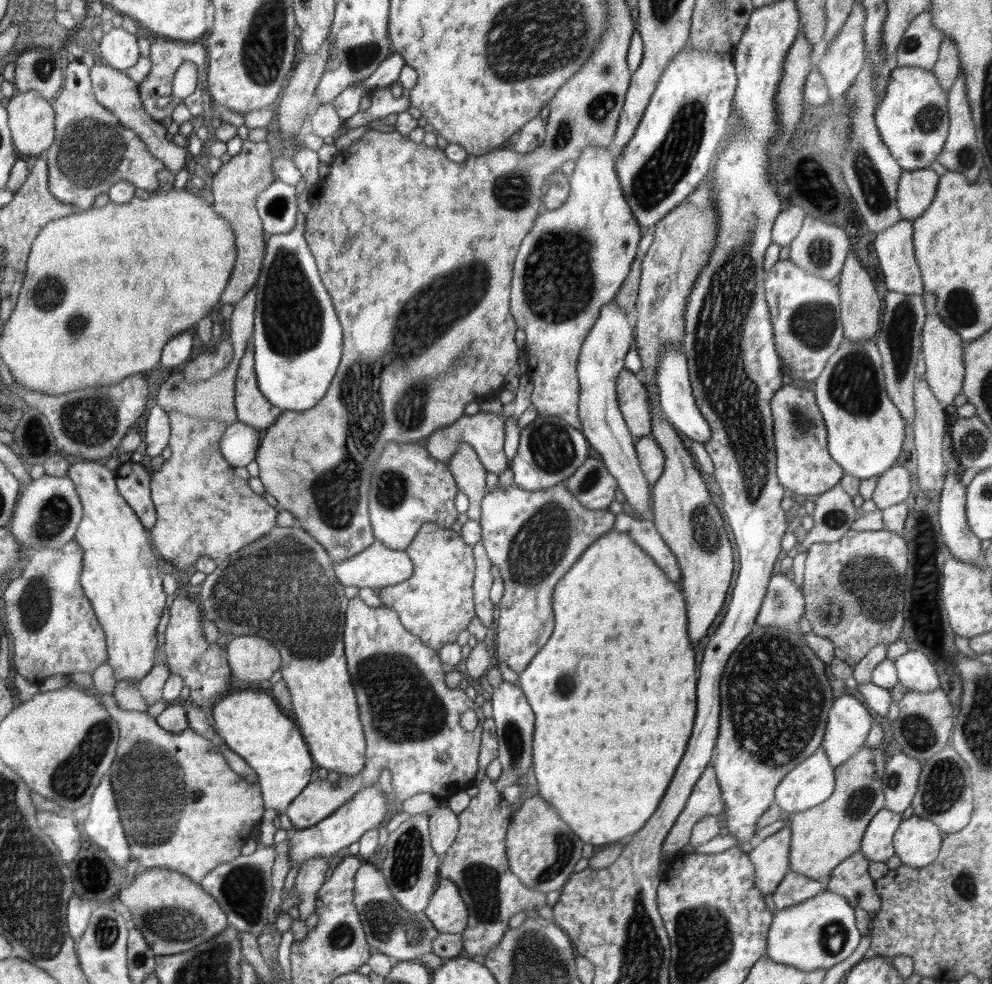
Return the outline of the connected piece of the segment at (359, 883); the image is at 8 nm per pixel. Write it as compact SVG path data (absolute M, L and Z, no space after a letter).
M363 863L355 874L354 907L358 912L366 940L373 952L384 953L394 964L412 961L414 957L432 952L432 941L439 935L435 926L425 916L410 913L396 901L379 869Z

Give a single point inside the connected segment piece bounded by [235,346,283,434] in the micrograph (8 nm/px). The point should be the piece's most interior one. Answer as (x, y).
(252, 408)

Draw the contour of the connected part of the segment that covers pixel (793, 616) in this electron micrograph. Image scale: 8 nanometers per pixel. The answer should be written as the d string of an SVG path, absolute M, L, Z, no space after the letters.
M772 575L756 617L758 625L797 630L804 613L805 598L801 588L787 575Z

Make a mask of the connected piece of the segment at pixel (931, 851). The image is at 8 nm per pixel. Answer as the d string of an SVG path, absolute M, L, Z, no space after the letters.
M912 815L901 820L892 842L895 855L903 864L919 869L938 856L942 832L932 821Z

